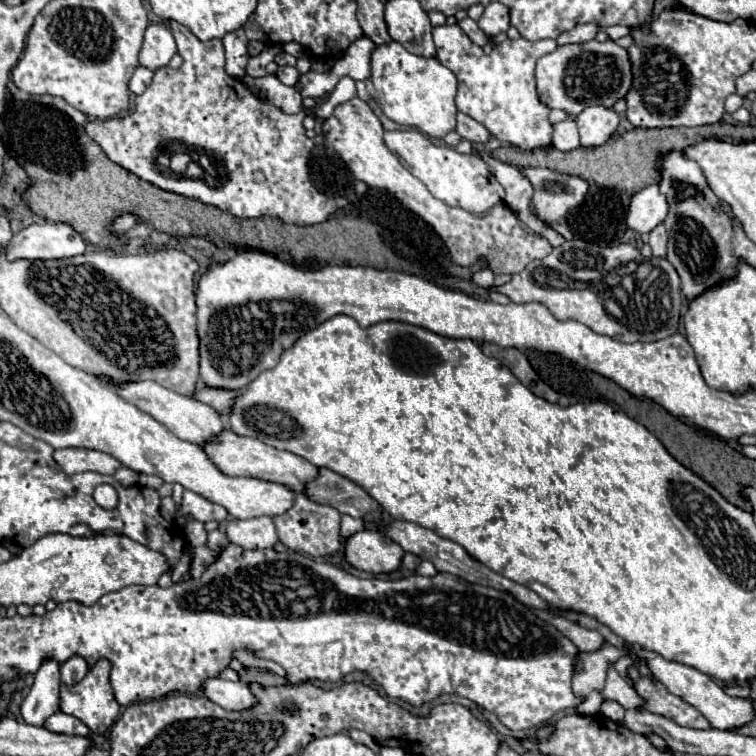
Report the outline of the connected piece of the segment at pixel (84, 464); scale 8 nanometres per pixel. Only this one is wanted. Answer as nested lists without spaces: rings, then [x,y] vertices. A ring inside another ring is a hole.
[[[56,449],[54,461],[66,475],[82,473],[82,471],[96,471],[102,475],[114,475],[118,467],[122,467],[114,457],[102,451],[92,449]]]

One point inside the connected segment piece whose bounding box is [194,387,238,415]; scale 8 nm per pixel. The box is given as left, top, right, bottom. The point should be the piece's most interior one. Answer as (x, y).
(220, 399)

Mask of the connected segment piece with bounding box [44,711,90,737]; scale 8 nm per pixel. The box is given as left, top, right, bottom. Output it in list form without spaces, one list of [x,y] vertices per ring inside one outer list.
[[[58,711],[58,713],[54,713],[52,717],[48,717],[46,719],[46,723],[44,723],[44,727],[48,729],[48,731],[54,731],[54,733],[66,733],[66,735],[90,735],[90,731],[86,731],[86,725],[80,721],[80,719],[76,719],[76,717],[72,717],[72,715],[66,715],[66,713],[62,713],[62,711]]]

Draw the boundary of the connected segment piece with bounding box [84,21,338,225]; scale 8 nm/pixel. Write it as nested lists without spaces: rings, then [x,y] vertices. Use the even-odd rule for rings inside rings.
[[[166,21],[166,25],[172,29],[178,53],[184,59],[182,67],[158,69],[150,87],[136,97],[136,107],[132,113],[106,121],[88,121],[84,125],[86,133],[104,149],[110,161],[132,171],[140,179],[164,191],[198,199],[206,205],[214,205],[240,219],[256,219],[270,215],[282,219],[288,225],[316,225],[328,221],[338,211],[336,201],[326,197],[312,185],[308,167],[312,149],[316,145],[324,145],[324,137],[317,135],[308,139],[302,125],[304,117],[290,117],[282,113],[278,107],[254,97],[246,89],[246,85],[242,85],[242,81],[226,75],[224,45],[220,39],[202,43],[188,27],[176,21]],[[172,141],[180,143],[184,149],[190,151],[190,163],[186,167],[186,173],[160,173],[156,169],[156,157]]]

